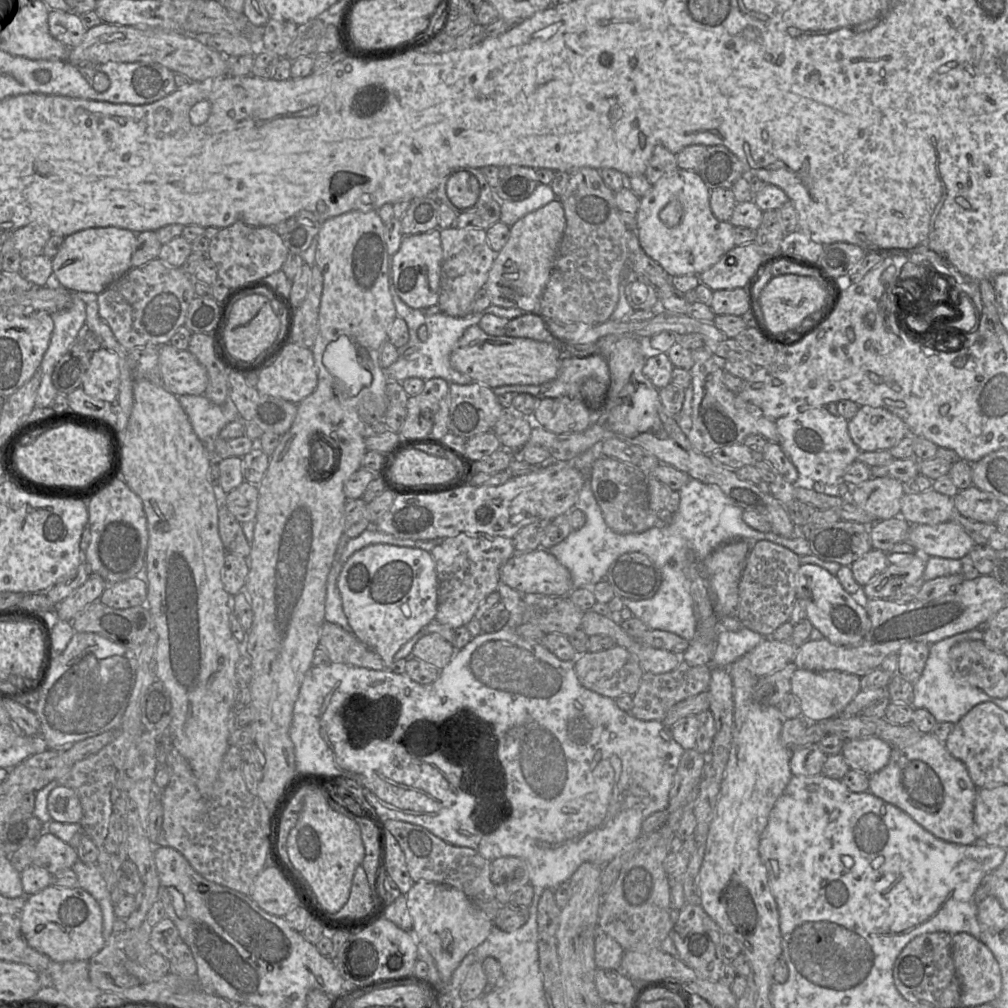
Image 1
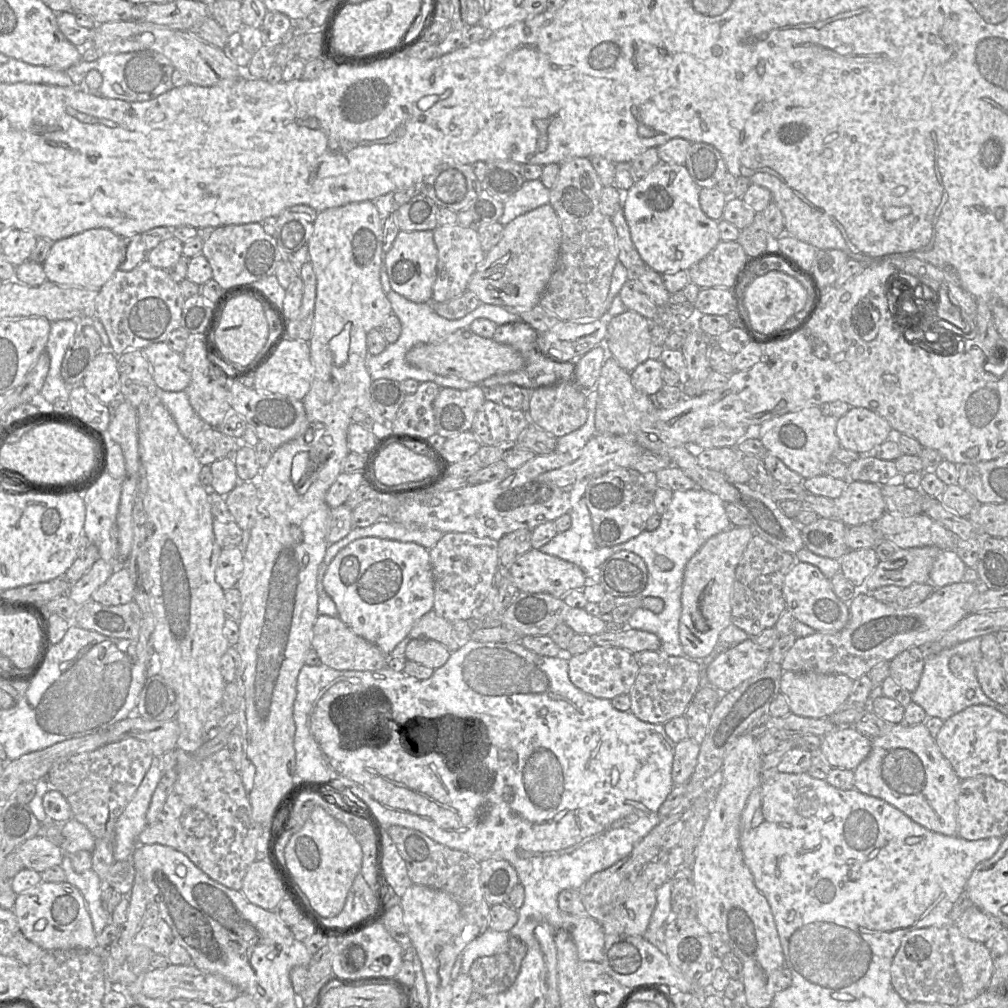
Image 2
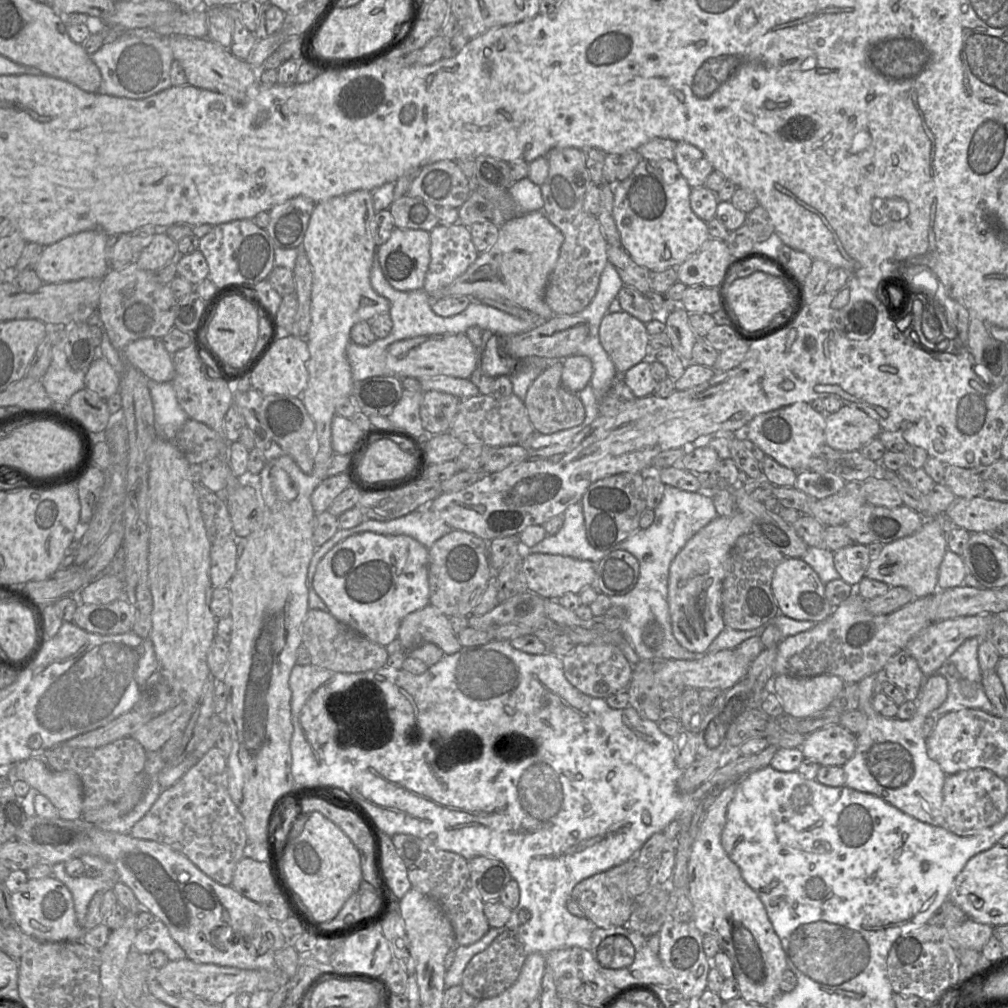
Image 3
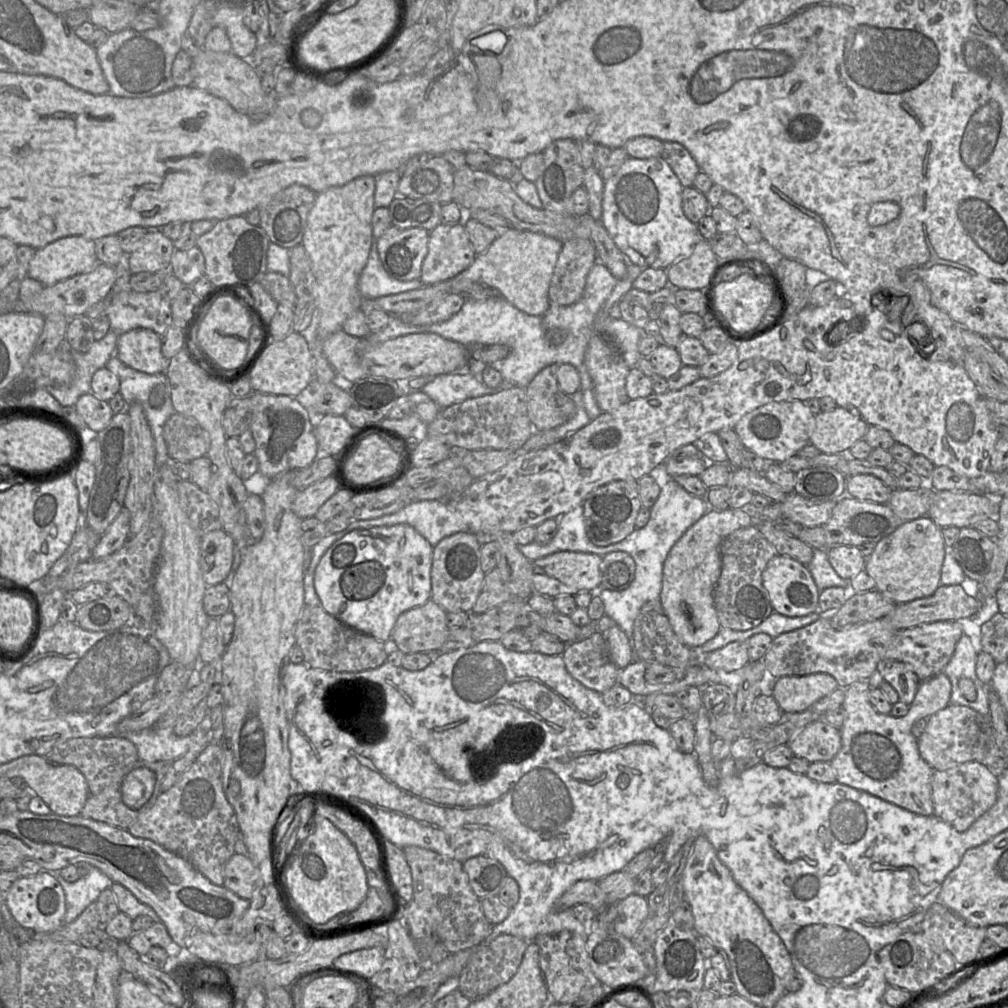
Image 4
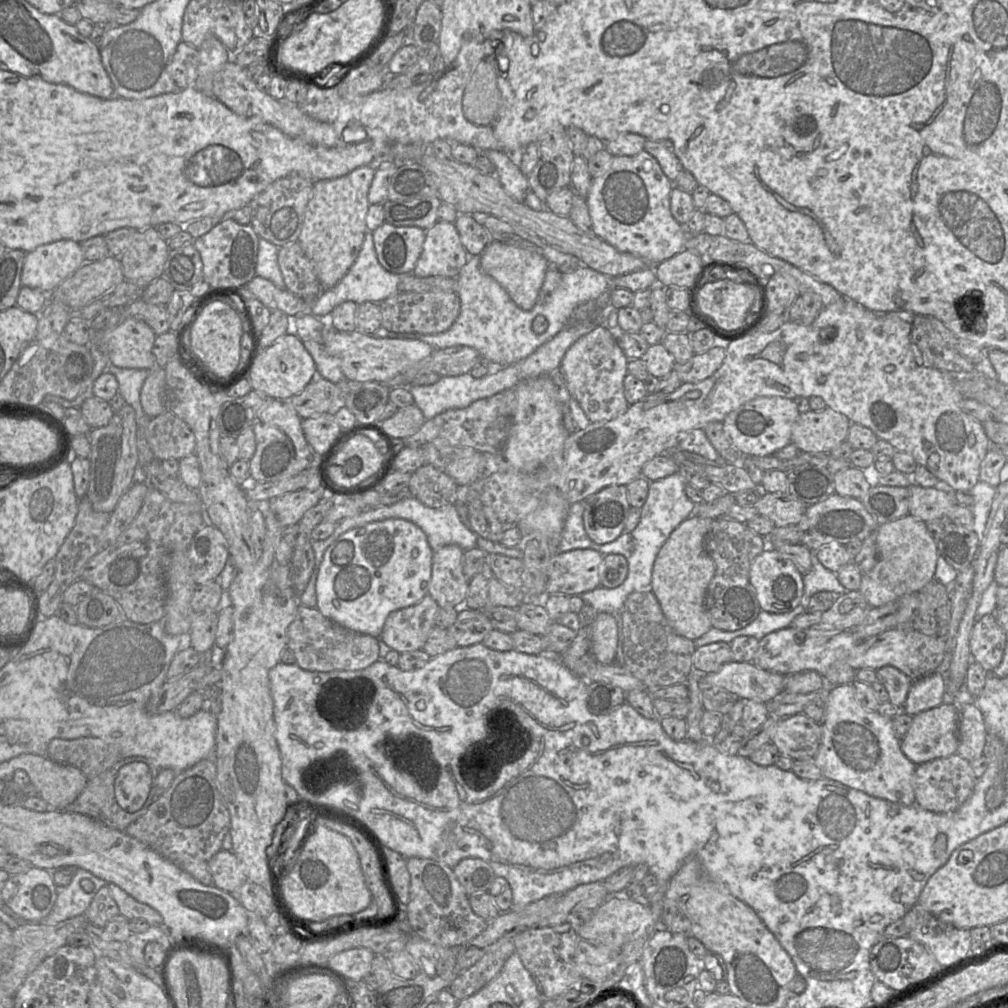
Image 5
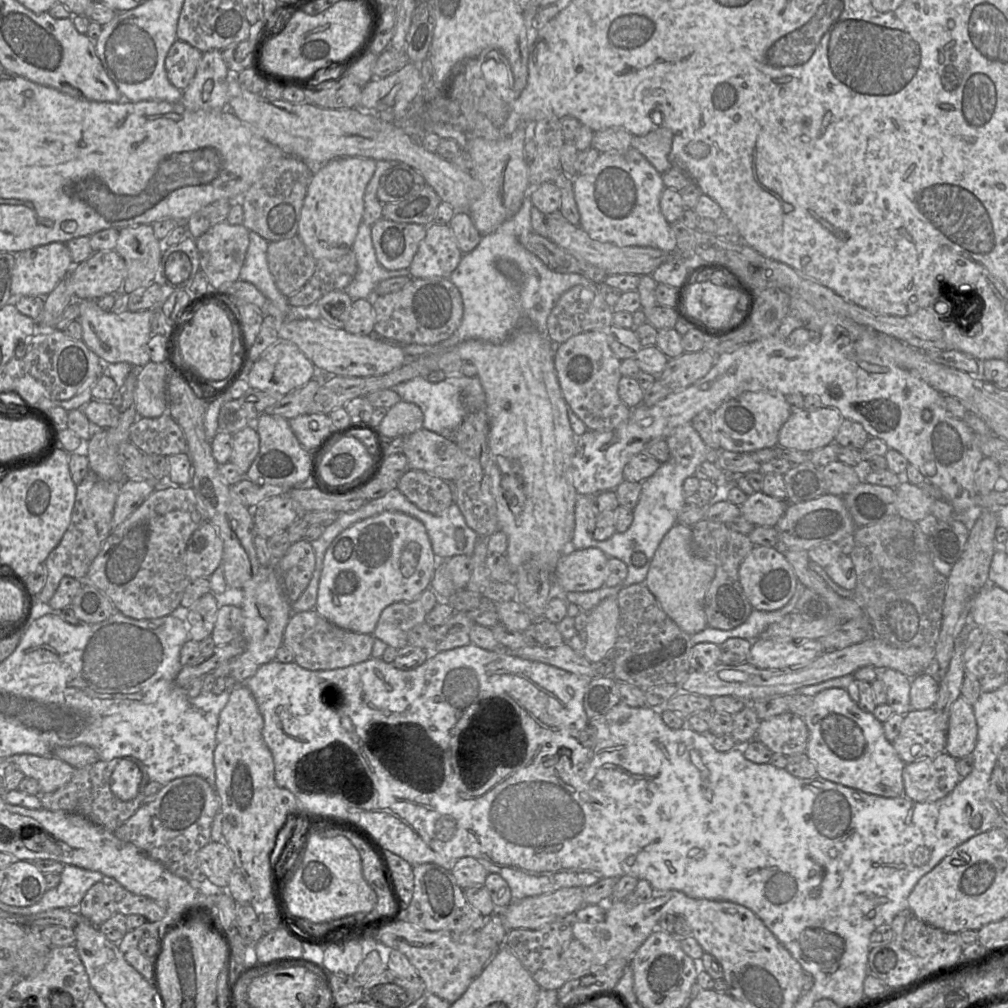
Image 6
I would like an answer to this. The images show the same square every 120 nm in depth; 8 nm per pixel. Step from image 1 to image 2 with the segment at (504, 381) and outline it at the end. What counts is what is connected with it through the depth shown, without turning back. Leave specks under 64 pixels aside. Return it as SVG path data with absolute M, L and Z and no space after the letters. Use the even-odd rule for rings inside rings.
M470 326L459 329L440 342L413 346L405 356L411 366L431 371L441 376L456 376L479 384L486 378L520 369L524 359L512 347L498 343L493 338L483 338L475 334Z

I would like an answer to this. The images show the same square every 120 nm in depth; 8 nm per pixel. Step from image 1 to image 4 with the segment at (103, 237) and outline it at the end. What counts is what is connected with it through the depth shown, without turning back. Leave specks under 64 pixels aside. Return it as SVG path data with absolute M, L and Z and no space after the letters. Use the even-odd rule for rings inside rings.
M66 236L36 249L28 276L44 286L92 270L98 263L95 241L82 236Z

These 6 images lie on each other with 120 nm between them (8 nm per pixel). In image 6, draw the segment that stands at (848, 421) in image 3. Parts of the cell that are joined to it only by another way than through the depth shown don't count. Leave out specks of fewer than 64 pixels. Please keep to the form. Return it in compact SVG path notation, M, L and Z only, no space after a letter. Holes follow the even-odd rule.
M833 407L792 412L779 431L778 445L807 452L820 449L835 441L843 420Z

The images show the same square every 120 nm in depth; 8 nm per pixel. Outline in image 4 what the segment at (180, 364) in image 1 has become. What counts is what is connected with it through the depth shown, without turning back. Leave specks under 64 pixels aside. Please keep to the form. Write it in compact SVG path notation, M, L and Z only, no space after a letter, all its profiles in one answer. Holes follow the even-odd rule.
M136 328L118 335L115 356L140 372L166 373L167 359L161 351L161 336L150 329Z

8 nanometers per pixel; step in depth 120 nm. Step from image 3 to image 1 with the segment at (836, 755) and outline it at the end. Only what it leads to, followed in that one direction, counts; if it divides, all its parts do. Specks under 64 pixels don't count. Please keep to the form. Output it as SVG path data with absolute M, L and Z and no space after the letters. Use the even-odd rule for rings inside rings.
M877 736L846 740L841 754L850 769L868 776L884 768L889 762L892 746Z

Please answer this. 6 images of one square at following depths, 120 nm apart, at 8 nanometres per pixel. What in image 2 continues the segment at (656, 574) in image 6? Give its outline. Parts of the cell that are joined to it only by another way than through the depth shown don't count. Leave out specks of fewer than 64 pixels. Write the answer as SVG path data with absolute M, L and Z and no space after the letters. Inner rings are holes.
M747 526L731 527L709 538L688 561L683 577L679 640L685 657L703 659L716 647L720 633L731 622L731 595L736 568L754 536Z

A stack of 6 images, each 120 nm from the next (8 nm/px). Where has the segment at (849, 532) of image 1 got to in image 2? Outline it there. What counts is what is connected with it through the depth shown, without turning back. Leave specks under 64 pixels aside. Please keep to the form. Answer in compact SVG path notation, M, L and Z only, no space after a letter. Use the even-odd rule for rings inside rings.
M819 517L800 531L805 548L819 556L840 559L850 550L845 542L846 530L838 519Z

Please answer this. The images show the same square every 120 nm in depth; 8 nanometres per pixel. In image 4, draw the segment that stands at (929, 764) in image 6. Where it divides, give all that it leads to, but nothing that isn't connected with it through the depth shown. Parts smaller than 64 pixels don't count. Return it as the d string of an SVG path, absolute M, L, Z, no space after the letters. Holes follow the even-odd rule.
M970 761L945 771L935 770L931 779L933 816L958 832L966 831L980 816L989 810L998 796L998 778L979 762Z

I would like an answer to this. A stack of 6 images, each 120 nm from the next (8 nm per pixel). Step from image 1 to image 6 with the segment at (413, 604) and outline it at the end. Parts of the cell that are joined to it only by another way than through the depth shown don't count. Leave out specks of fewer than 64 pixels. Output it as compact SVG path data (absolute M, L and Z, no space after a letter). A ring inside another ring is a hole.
M395 511L366 518L342 531L326 550L315 611L342 629L373 634L386 607L396 602L413 601L430 587L438 562L426 528L419 520Z

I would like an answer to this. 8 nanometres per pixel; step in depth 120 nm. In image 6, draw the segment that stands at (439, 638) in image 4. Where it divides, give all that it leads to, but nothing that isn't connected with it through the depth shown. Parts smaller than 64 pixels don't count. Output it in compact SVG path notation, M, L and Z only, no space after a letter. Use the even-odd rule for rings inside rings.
M429 587L413 601L393 603L382 611L372 635L399 650L409 645L408 632L424 623L427 614L440 601L447 600L440 599Z

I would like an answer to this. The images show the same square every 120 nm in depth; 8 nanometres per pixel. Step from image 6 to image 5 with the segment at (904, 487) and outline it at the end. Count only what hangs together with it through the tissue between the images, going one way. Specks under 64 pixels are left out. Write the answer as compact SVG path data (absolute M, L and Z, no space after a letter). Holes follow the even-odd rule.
M915 483L908 486L909 514L924 522L942 518L956 503L948 493L934 487L924 488Z

